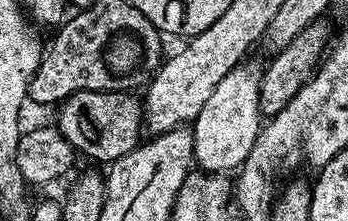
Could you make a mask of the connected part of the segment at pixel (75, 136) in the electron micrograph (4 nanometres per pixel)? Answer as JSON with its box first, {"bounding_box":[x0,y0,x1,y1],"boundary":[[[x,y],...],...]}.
{"bounding_box":[57,91,144,163],"boundary":[[[78,91],[64,99],[58,108],[57,126],[80,156],[88,155],[99,163],[116,163],[125,153],[138,147],[144,134],[143,105],[125,91]]]}

